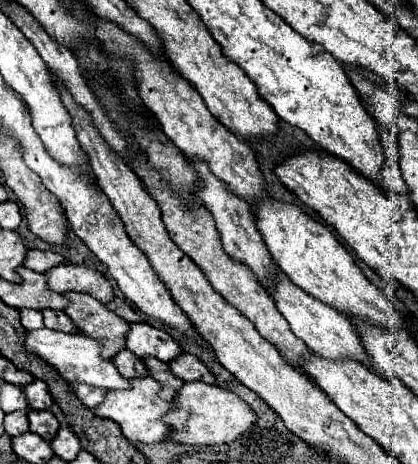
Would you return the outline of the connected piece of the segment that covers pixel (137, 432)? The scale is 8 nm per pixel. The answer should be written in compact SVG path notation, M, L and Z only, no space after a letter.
M145 376L145 378L133 378L131 386L133 386L131 390L111 390L111 392L107 392L107 398L103 400L101 406L95 408L95 414L101 416L101 418L109 418L109 420L117 422L121 426L121 430L123 430L123 436L129 442L159 444L159 442L169 440L171 430L169 430L169 426L161 418L169 410L173 410L175 404L159 398L161 384L155 378Z

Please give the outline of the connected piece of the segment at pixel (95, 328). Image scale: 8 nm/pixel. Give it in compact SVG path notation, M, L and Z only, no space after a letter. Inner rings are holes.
M67 292L65 296L71 300L71 304L65 308L65 314L77 324L83 334L97 338L103 344L103 358L111 360L125 348L129 324L121 316L107 310L105 304L91 298L89 294Z

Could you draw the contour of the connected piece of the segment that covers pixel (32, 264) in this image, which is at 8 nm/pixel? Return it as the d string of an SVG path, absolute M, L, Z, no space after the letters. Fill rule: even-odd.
M29 250L27 258L25 258L25 268L35 270L35 272L45 272L51 270L53 266L65 264L67 258L63 258L61 254L53 252L53 250Z

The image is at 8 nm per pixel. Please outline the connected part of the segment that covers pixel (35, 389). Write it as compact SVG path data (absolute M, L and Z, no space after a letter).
M35 380L31 382L29 386L23 388L25 396L27 396L27 402L29 402L29 408L35 408L35 410L47 410L51 408L53 404L53 398L47 390L47 384L43 380Z

